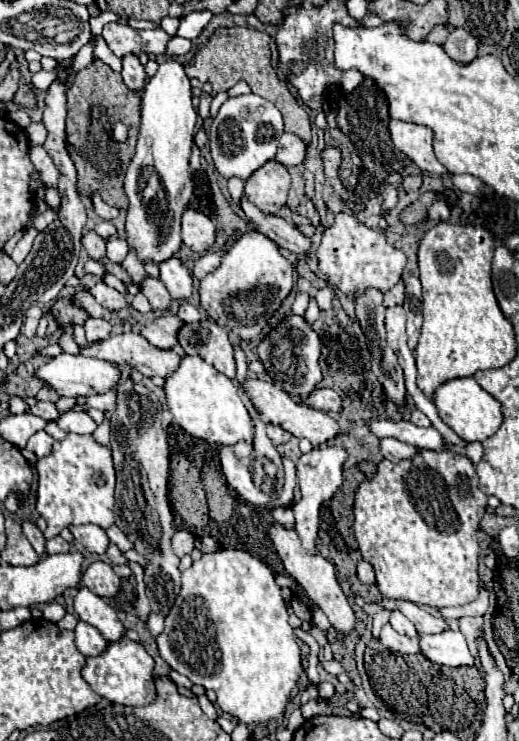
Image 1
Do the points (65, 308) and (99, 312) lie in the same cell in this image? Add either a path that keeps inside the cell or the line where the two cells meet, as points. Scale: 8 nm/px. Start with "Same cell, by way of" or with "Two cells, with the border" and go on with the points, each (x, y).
Two cells, with the border (71, 297), (74, 299), (74, 302), (78, 306), (81, 306), (84, 310), (86, 310), (86, 312), (89, 314), (89, 317)

